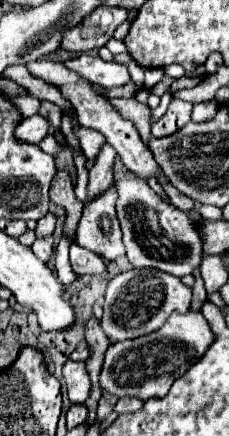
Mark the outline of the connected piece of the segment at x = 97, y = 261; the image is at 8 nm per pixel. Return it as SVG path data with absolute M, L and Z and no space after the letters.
M71 244L71 266L77 276L93 276L93 274L103 274L107 270L105 260L97 256L95 252L89 252L85 248L79 248L77 244Z

